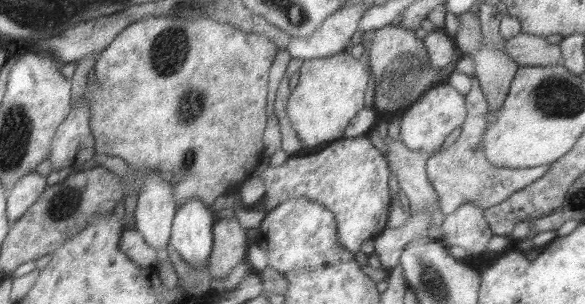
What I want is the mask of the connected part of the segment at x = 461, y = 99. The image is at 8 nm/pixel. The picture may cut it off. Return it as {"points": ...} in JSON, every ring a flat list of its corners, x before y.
{"points":[[437,83,409,107,403,114,400,123,400,138,409,150,416,152,433,152,447,139,447,136,457,127,461,127,466,120,466,97,458,93,451,84]]}

